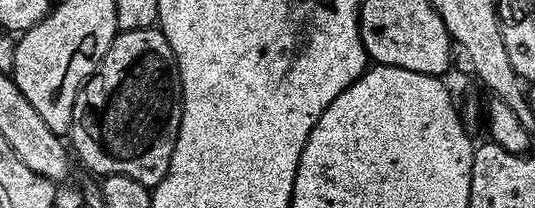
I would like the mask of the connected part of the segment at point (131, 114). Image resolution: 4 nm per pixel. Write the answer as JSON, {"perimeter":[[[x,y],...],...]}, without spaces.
{"perimeter":[[[160,27],[118,31],[112,46],[101,59],[101,65],[85,81],[81,93],[75,98],[71,148],[76,159],[78,156],[91,171],[98,172],[93,173],[98,177],[123,174],[127,178],[135,178],[135,182],[143,182],[145,188],[152,190],[169,172],[180,125],[181,75],[175,54]]]}

